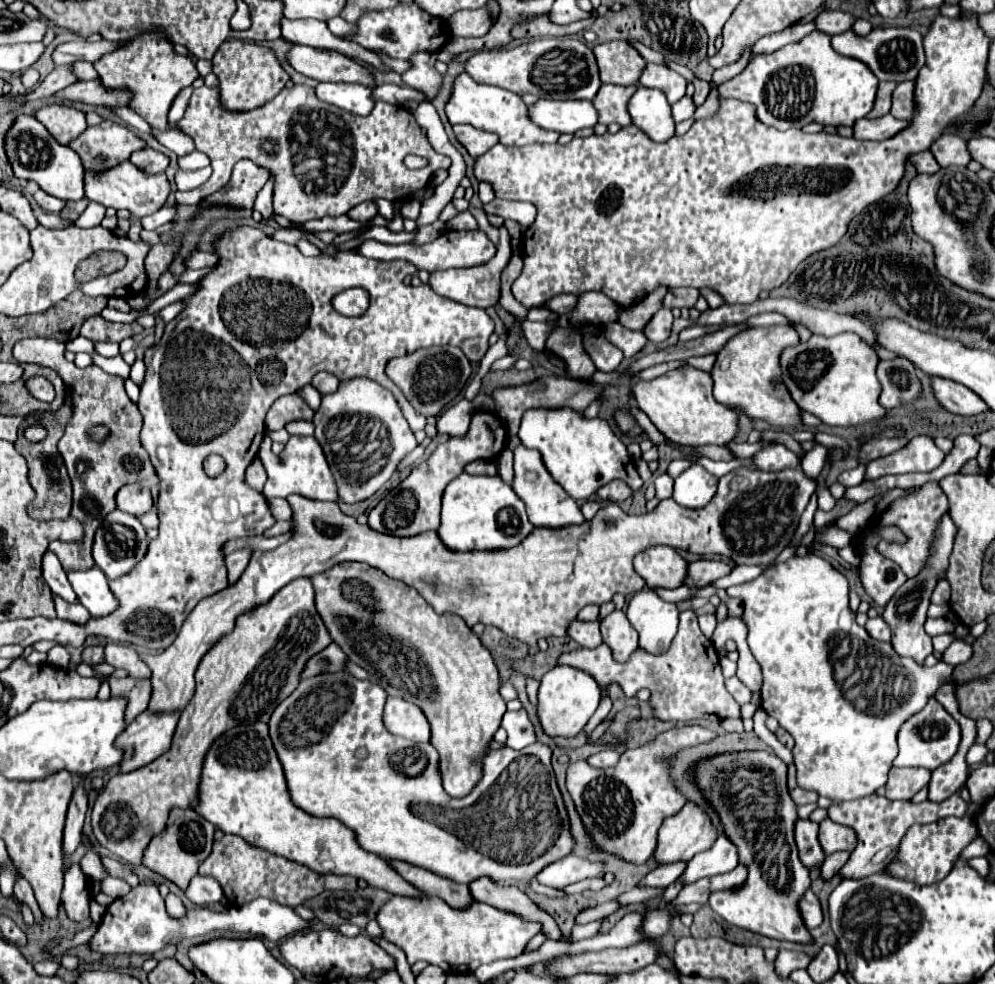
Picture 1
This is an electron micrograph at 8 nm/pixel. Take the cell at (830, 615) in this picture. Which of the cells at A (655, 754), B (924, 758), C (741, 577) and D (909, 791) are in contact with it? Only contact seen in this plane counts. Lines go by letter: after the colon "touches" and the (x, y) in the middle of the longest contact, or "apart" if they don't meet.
A: apart
B: touches (901, 725)
C: touches (749, 581)
D: touches (887, 777)

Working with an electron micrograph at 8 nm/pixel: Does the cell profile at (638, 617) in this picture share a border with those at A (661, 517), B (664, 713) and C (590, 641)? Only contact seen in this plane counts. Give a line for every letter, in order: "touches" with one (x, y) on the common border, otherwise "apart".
A: touches (637, 592)
B: touches (669, 645)
C: apart

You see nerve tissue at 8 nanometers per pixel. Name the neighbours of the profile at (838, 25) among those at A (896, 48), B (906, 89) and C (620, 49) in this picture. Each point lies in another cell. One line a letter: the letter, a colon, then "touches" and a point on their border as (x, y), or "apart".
A: touches (841, 32)
B: apart
C: apart

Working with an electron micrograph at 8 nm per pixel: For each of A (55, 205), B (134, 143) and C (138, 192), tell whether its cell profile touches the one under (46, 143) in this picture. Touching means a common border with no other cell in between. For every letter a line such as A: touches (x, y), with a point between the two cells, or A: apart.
A: touches (51, 194)
B: touches (78, 155)
C: touches (83, 184)

